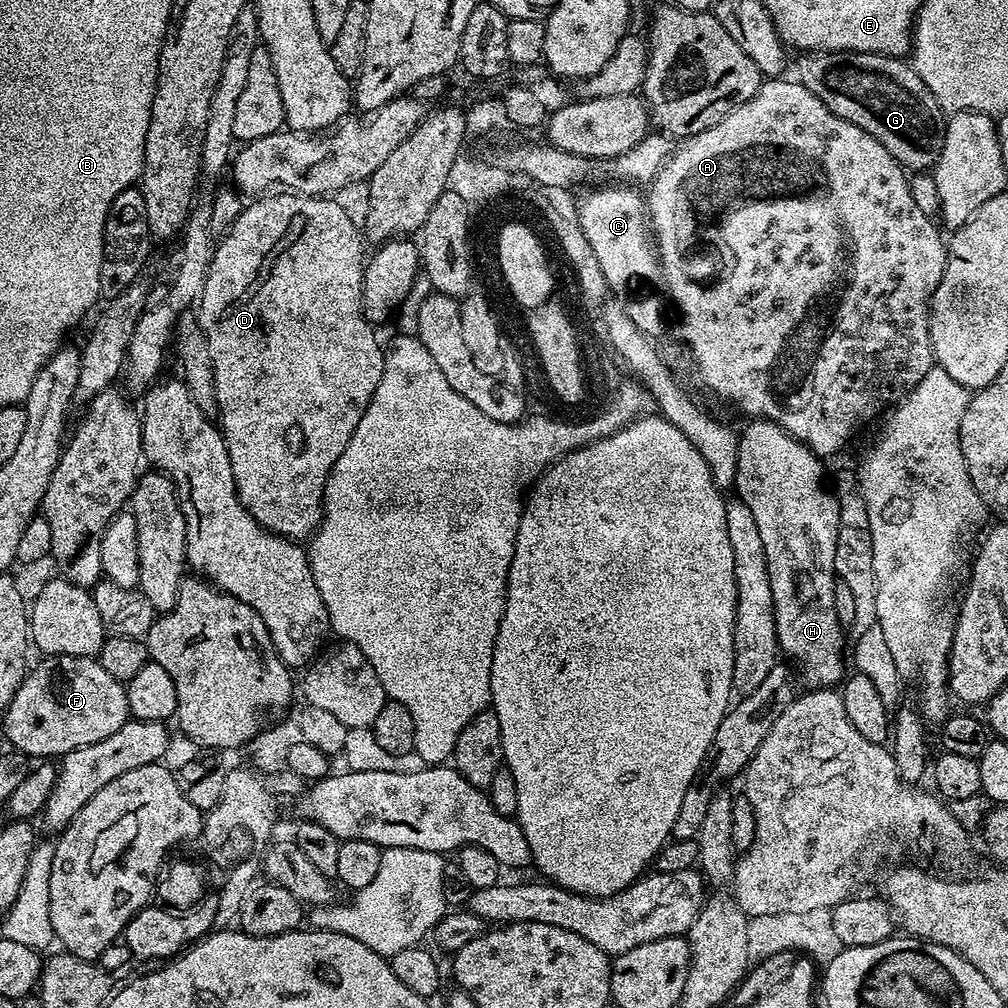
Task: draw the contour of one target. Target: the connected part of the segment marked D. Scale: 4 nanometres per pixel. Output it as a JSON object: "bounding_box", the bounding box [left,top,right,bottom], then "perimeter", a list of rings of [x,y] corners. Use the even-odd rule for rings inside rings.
{"bounding_box":[198,190,385,542],"perimeter":[[[280,190],[245,203],[232,229],[213,247],[206,282],[198,297],[198,319],[206,334],[206,342],[210,342],[210,358],[214,358],[218,424],[224,433],[224,441],[230,454],[236,492],[240,495],[242,506],[246,506],[248,513],[265,530],[297,542],[303,541],[303,536],[311,537],[320,527],[320,520],[324,517],[324,491],[330,470],[334,462],[338,462],[342,450],[346,450],[354,430],[358,430],[358,422],[362,422],[362,414],[366,414],[366,406],[370,406],[370,398],[374,398],[378,390],[378,382],[384,369],[385,349],[382,344],[380,348],[380,340],[376,337],[377,329],[364,317],[362,306],[366,240],[357,221],[355,224],[351,214],[336,200],[339,199],[301,196]]]}

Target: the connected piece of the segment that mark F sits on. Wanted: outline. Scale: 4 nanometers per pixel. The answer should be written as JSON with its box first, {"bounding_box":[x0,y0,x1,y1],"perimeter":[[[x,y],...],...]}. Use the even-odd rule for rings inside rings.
{"bounding_box":[2,656,130,758],"perimeter":[[[53,656],[51,658],[41,659],[41,661],[41,664],[38,665],[37,668],[35,665],[35,667],[25,675],[23,682],[18,686],[18,690],[10,702],[10,706],[2,713],[4,736],[12,743],[9,745],[11,745],[15,751],[23,752],[29,758],[35,758],[35,756],[40,756],[36,758],[63,758],[66,754],[70,754],[82,746],[90,746],[94,742],[102,742],[102,738],[110,738],[110,734],[114,734],[114,730],[118,730],[130,719],[127,687],[125,687],[118,678],[114,678],[114,675],[110,674],[109,670],[104,670],[103,666],[100,665],[99,659],[91,656]]]}

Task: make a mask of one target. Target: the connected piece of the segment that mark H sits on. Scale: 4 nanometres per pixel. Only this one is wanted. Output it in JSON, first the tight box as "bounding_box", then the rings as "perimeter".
{"bounding_box":[734,418,845,689],"perimeter":[[[752,418],[747,421],[744,433],[738,439],[738,470],[734,492],[754,514],[758,534],[762,534],[762,550],[766,554],[770,586],[772,587],[772,613],[776,619],[776,633],[781,653],[794,665],[799,679],[808,683],[809,689],[832,688],[845,679],[844,638],[845,629],[834,614],[835,546],[839,536],[840,516],[836,493],[824,481],[824,464],[801,440],[795,440],[769,420]]]}

